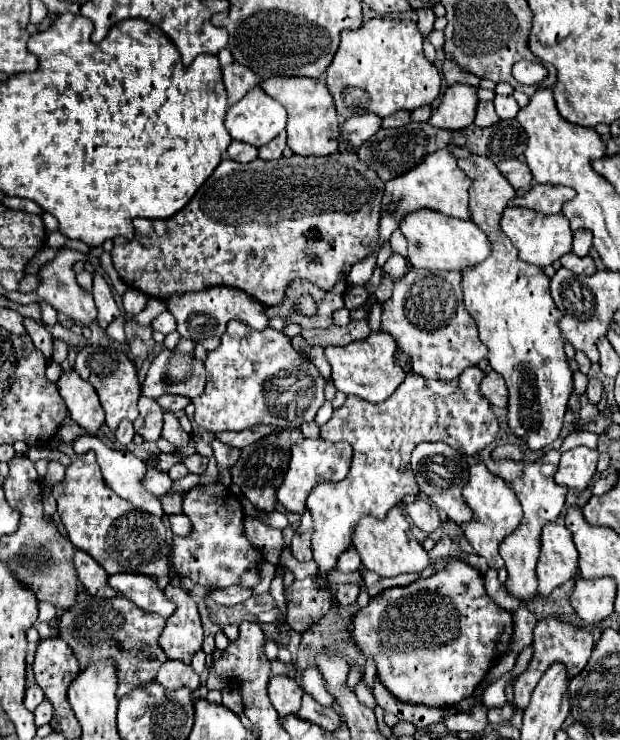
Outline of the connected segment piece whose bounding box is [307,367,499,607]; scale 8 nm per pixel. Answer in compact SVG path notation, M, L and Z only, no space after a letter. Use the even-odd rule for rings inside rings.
M469 367L461 373L461 377L453 381L431 381L413 372L407 375L401 383L401 389L389 397L389 401L383 401L381 405L369 405L367 401L361 401L359 397L347 397L345 405L335 409L333 417L321 427L321 439L339 439L347 441L353 447L353 463L349 469L349 475L341 483L323 483L313 489L313 493L307 499L307 509L313 517L313 537L311 537L311 549L313 549L313 561L317 563L319 575L317 587L327 589L331 593L331 607L339 607L339 601L335 597L335 589L327 579L327 573L337 567L337 557L351 547L351 537L361 521L361 517L377 517L383 519L387 511L403 501L405 495L413 495L419 491L415 477L409 469L409 457L411 451L423 443L423 441L443 441L455 447L463 455L475 455L483 447L495 441L499 433L499 421L491 409L491 405L481 397L479 383L483 379L483 373L479 367Z

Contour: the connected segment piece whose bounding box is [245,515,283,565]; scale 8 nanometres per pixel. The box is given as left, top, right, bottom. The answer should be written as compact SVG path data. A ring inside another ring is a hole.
M245 515L245 535L249 537L249 541L255 549L261 549L263 557L269 563L273 563L273 565L279 563L279 553L283 547L283 537L281 537L279 529L271 529L271 527L263 525L253 515Z

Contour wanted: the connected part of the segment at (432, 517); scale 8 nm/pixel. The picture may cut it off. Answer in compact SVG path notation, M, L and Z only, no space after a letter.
M415 501L415 503L407 505L407 513L415 521L415 525L419 529L423 529L425 533L433 533L439 527L439 513L427 501Z

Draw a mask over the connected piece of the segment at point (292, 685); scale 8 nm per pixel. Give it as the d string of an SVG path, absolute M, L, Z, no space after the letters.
M287 675L271 677L269 699L281 717L297 713L301 707L301 697L303 697L303 689L295 679Z

